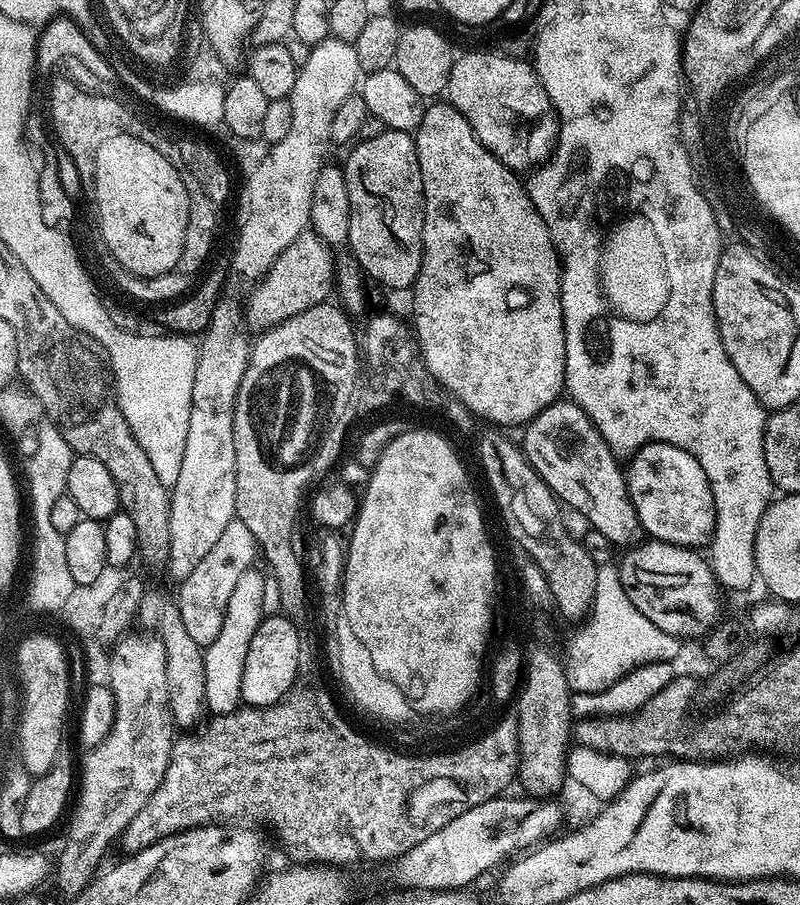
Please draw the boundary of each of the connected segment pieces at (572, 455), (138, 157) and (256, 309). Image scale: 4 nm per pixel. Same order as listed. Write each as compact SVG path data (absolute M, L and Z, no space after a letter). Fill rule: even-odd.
M557 402L550 405L528 421L523 432L524 456L567 507L569 505L588 520L606 541L621 548L643 541L646 533L634 510L632 495L628 493L625 473L616 465L619 464L618 458L577 404Z
M120 136L106 138L96 155L94 203L101 220L99 239L126 270L140 276L173 271L186 238L185 177L157 148L141 138Z
M305 230L282 254L275 263L268 282L256 296L246 310L247 327L267 330L275 328L284 320L294 318L315 304L325 303L329 299L328 291L334 288L334 255L329 245L316 237L315 232Z

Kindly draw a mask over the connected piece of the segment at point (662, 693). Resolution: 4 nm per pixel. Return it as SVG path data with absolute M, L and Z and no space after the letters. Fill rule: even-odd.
M676 676L670 686L658 690L650 702L633 716L595 716L592 720L581 719L575 725L574 736L579 743L594 750L608 752L610 755L625 756L662 756L666 744L675 742L675 729L682 723L684 704L689 699L691 684L686 676Z

